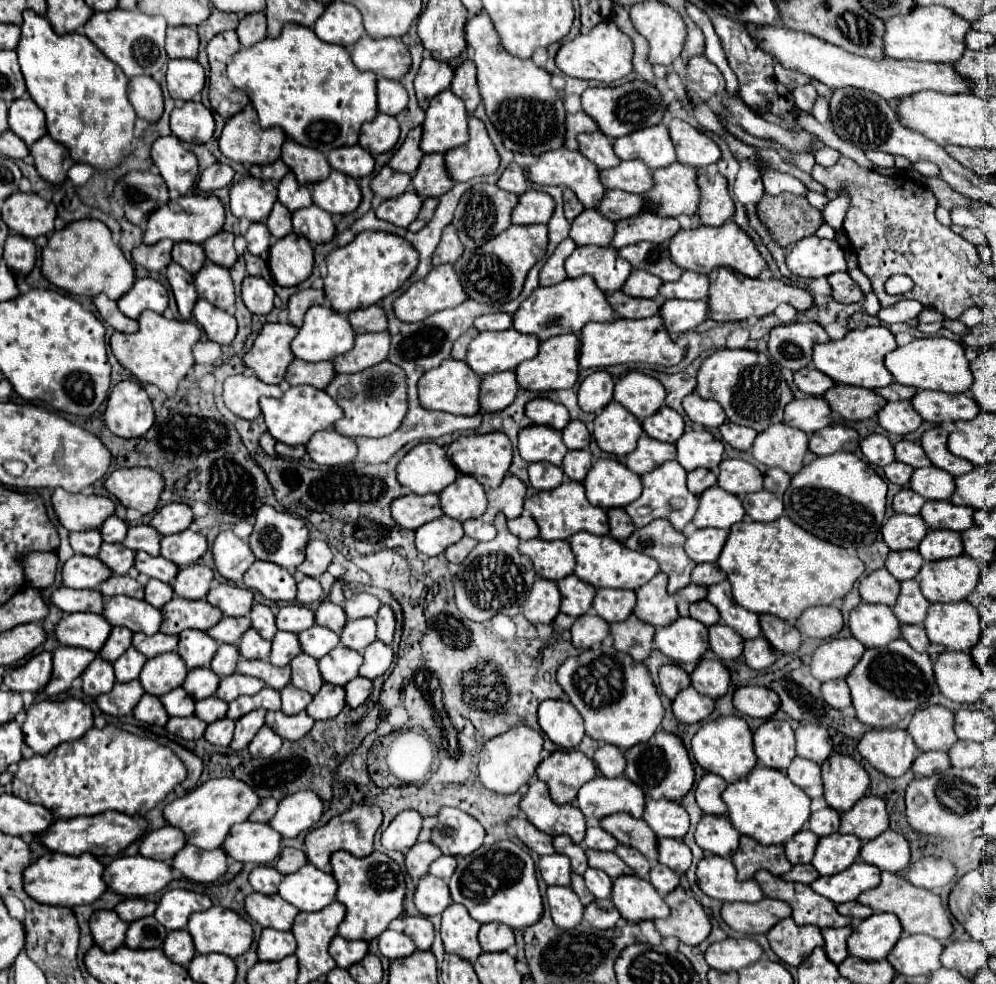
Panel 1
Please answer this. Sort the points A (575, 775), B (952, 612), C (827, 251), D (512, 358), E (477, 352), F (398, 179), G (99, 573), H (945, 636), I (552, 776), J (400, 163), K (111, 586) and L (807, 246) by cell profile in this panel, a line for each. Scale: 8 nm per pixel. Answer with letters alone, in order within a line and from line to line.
A I
B H
C L
D E
F
G
J
K

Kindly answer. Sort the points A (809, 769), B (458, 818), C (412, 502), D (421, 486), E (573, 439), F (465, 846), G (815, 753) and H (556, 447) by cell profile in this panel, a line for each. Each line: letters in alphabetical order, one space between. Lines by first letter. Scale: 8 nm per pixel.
A
B F
C
D
E
G
H

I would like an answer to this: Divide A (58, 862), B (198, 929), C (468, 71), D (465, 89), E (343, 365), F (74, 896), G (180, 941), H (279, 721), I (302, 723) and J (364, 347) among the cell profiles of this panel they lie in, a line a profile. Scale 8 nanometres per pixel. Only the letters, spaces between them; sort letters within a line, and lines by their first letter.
A F
B
C D
E J
G
H I

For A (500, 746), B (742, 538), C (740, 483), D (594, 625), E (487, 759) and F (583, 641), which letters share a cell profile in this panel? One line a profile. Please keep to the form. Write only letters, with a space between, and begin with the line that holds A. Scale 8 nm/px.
A E
B
C
D F

